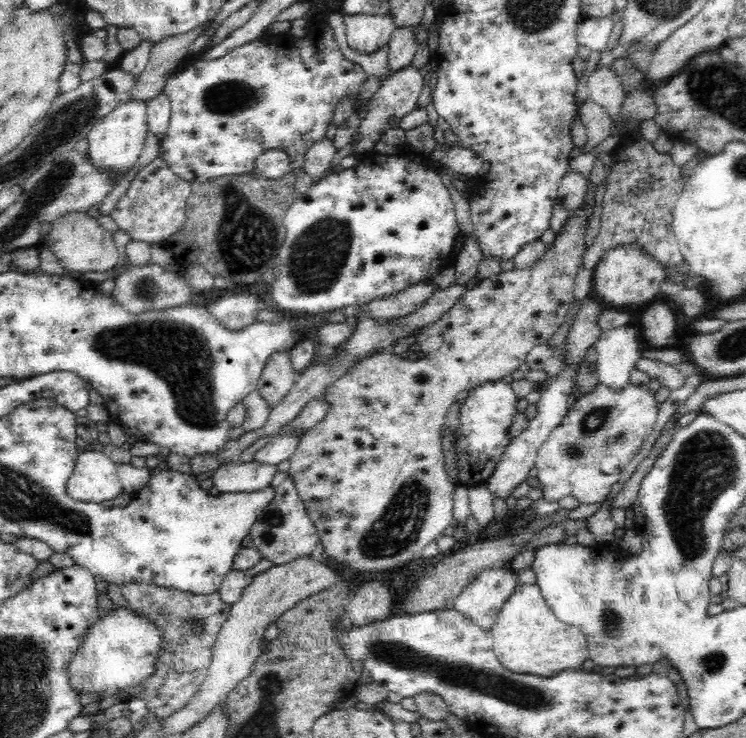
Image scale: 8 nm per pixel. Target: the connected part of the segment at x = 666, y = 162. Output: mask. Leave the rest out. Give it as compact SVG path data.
M624 133L620 146L611 152L611 158L611 171L606 169L607 187L601 204L600 228L583 254L584 268L594 272L596 264L611 248L630 243L640 245L665 267L682 264L683 257L672 228L673 208L687 179L681 167L669 152L658 152L642 135L634 139Z

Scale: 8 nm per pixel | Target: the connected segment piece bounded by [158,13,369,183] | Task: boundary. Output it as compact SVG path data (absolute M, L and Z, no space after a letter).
M317 13L308 20L308 34L304 38L294 38L289 33L283 35L265 34L261 39L253 42L240 45L238 48L232 48L230 52L214 58L213 60L196 60L194 64L184 69L179 73L168 76L166 84L163 88L163 93L167 95L171 103L171 115L169 118L169 125L167 126L165 135L159 141L159 157L168 165L168 168L178 178L187 180L190 183L194 182L208 182L214 178L222 176L242 176L248 172L255 171L256 158L266 152L266 150L283 150L290 157L291 170L298 170L303 168L306 158L306 152L312 144L322 140L326 136L326 130L332 122L334 111L338 102L341 102L347 97L356 97L360 95L362 84L366 82L369 74L356 64L355 61L346 60L342 54L340 45L335 40L334 32L328 25L327 18L324 16L317 16Z

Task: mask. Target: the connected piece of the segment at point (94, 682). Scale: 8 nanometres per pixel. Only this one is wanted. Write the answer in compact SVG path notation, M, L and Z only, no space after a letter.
M113 605L113 611L103 612L100 620L88 628L76 656L68 664L68 681L78 698L81 694L94 692L95 695L101 694L101 700L113 696L118 701L127 701L128 693L123 694L120 690L138 686L154 672L154 663L163 642L161 630L147 616L136 614L131 608Z

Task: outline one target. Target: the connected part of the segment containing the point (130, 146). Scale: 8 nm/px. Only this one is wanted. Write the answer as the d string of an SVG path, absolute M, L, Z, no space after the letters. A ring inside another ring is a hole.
M130 100L126 103L120 103L112 112L93 123L92 130L86 136L89 142L86 155L92 165L108 169L108 171L116 174L116 176L124 176L140 156L140 152L142 152L142 148L144 148L144 138L146 138L146 132L148 132L148 130L147 102L142 100Z

